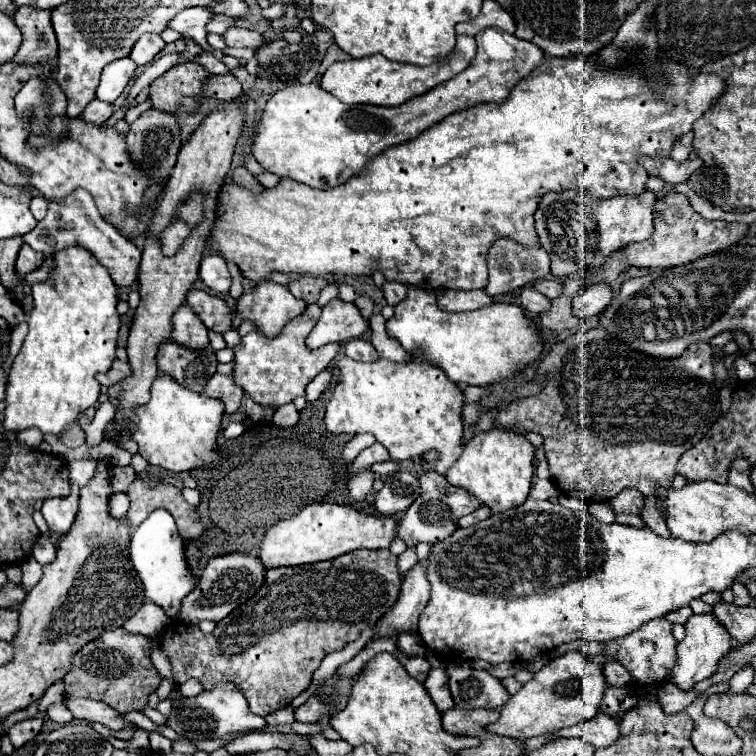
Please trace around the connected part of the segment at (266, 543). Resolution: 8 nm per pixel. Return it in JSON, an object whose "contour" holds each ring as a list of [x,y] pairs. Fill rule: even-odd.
{"contour":[[[314,503],[306,505],[298,515],[276,523],[262,539],[258,557],[266,567],[308,565],[326,559],[336,559],[356,549],[388,549],[396,539],[396,519],[388,515],[368,515],[350,505]]]}

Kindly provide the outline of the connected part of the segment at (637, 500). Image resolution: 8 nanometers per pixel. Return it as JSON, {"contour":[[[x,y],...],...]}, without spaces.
{"contour":[[[624,489],[620,495],[616,495],[610,505],[614,509],[614,513],[632,513],[632,515],[640,515],[642,509],[642,495],[636,489]]]}

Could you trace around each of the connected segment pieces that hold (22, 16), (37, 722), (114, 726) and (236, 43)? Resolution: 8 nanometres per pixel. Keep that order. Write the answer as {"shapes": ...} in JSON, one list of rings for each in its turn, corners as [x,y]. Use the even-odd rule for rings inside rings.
{"shapes":[[[[20,7],[14,21],[24,37],[18,53],[14,55],[16,63],[48,63],[56,59],[58,43],[48,9]]],[[[34,717],[34,719],[26,719],[26,721],[20,721],[18,723],[18,729],[12,727],[12,745],[16,749],[20,749],[24,743],[28,743],[30,739],[34,739],[42,727],[42,719],[40,717]]],[[[66,699],[64,703],[72,711],[74,719],[90,721],[90,723],[102,723],[102,725],[110,727],[112,731],[122,731],[124,727],[136,729],[136,725],[126,721],[120,713],[116,713],[106,703],[100,703],[100,701],[94,701],[94,699]]],[[[230,27],[228,31],[222,33],[224,41],[228,47],[252,47],[252,49],[258,49],[260,45],[264,45],[264,37],[256,31],[250,31],[250,29],[242,29],[242,27]]]]}

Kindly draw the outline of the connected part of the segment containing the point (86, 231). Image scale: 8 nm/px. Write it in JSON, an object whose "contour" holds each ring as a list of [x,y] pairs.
{"contour":[[[76,189],[72,195],[68,195],[64,201],[48,203],[48,215],[30,231],[24,235],[24,241],[34,249],[44,255],[54,255],[60,249],[80,245],[88,251],[92,251],[98,261],[108,269],[110,277],[114,279],[116,285],[120,287],[132,287],[138,281],[138,267],[140,267],[140,249],[122,237],[110,223],[102,219],[102,215],[96,209],[96,203],[92,195],[84,189]]]}

